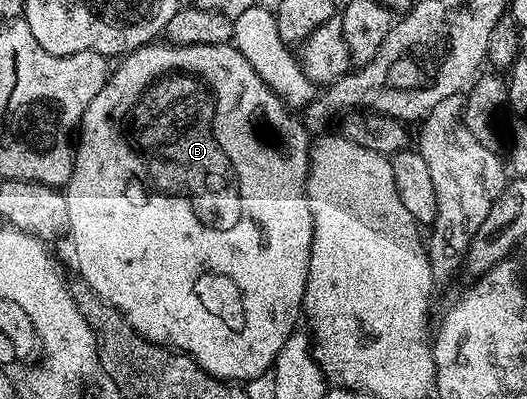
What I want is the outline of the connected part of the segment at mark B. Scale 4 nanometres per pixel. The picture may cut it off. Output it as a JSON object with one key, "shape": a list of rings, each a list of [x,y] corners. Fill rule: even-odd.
{"shape":[[[155,41],[136,48],[119,63],[122,64],[109,72],[104,89],[92,97],[92,105],[84,113],[76,135],[72,177],[64,188],[70,222],[68,235],[74,238],[77,274],[104,301],[116,305],[138,335],[190,355],[208,374],[227,381],[249,381],[265,375],[273,368],[280,349],[284,349],[284,341],[294,334],[304,315],[302,302],[314,236],[312,209],[306,196],[312,134],[294,116],[297,114],[260,81],[260,73],[248,65],[244,53],[230,43],[178,47],[169,41]],[[258,123],[282,123],[282,151],[258,132]]]}

